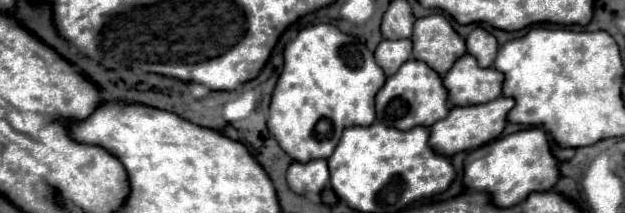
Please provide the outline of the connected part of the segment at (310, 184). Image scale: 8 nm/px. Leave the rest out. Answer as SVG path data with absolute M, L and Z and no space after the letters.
M311 160L307 164L293 162L287 168L287 184L297 194L319 194L329 184L329 170L325 170L325 160Z

